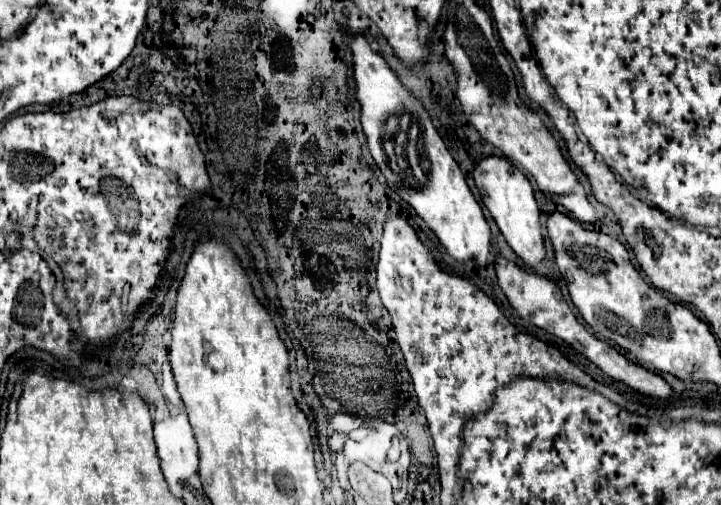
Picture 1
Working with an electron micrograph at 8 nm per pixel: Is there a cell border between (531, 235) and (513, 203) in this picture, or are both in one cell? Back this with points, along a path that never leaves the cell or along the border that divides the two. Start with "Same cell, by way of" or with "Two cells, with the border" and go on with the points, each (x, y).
Same cell, by way of (530, 235)

